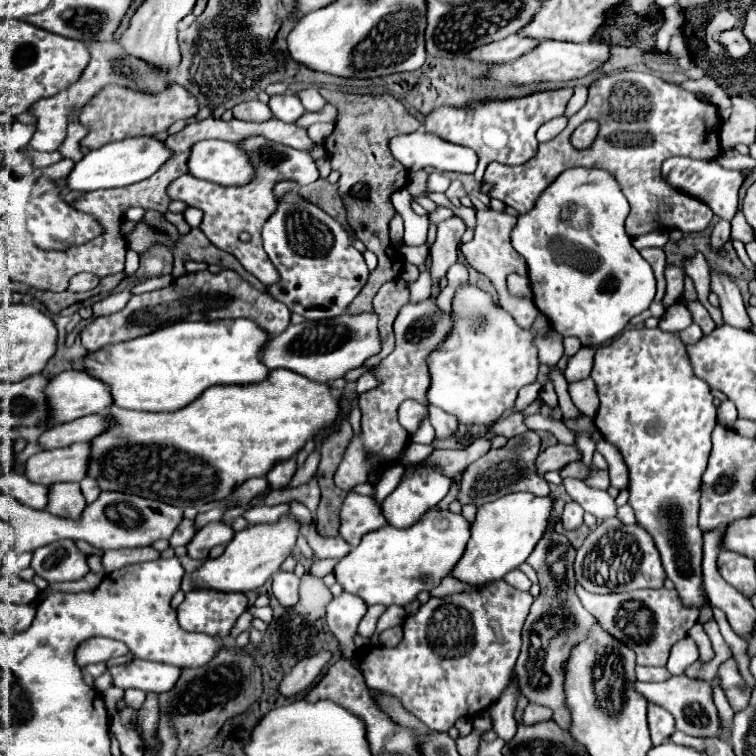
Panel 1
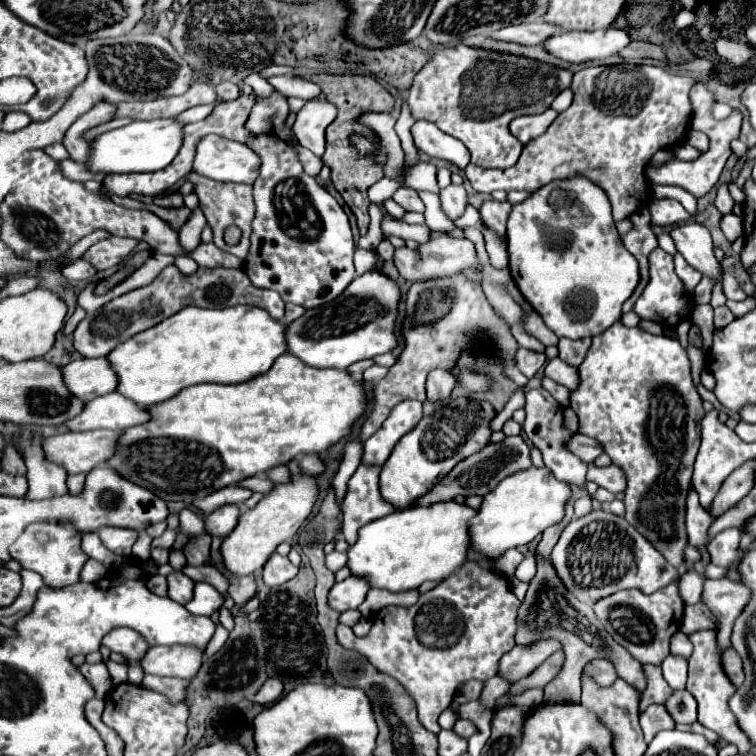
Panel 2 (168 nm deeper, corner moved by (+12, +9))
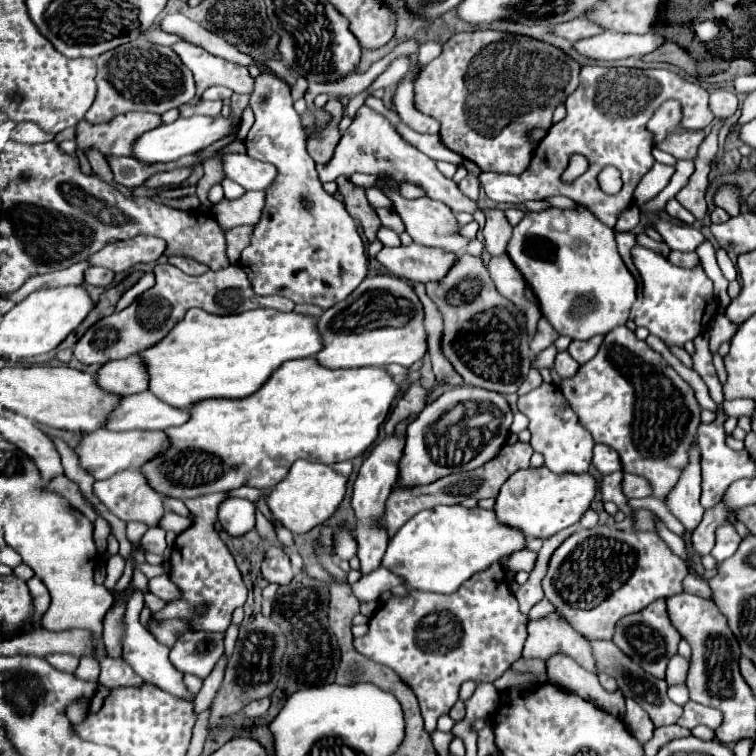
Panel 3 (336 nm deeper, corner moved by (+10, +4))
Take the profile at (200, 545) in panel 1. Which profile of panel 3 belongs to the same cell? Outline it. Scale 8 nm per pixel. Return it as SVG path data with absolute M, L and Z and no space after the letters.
M228 498L218 510L220 526L230 536L242 536L254 528L254 504L242 498Z

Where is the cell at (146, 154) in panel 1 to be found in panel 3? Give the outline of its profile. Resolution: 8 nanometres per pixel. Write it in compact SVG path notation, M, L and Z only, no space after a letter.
M192 116L192 118L178 118L172 124L162 124L154 130L144 132L134 144L132 144L132 158L142 164L160 164L160 162L176 162L182 156L198 152L198 148L206 148L206 144L212 144L212 140L218 140L218 136L226 136L230 132L230 118L208 118L208 116Z

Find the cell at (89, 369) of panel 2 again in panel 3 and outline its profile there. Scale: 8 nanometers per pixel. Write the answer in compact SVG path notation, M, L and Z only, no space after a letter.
M128 356L126 360L112 360L98 368L96 372L96 384L116 396L128 396L138 394L148 388L146 370L138 356Z

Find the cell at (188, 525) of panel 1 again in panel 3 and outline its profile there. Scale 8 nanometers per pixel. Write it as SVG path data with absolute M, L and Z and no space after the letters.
M160 526L148 528L148 532L142 536L142 548L146 552L154 552L154 554L162 554L166 550L166 540L164 540L164 530Z

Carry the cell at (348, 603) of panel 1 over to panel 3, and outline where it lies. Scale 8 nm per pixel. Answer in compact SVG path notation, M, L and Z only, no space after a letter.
M378 568L362 576L350 588L352 588L352 594L358 598L358 602L374 602L380 598L382 592L388 592L400 584L402 580L398 580L398 576L392 576L390 572L386 572L386 568Z

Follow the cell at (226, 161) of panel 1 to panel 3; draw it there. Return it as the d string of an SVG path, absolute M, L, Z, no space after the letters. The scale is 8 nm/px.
M222 154L222 172L226 180L240 184L244 190L264 190L274 180L274 166L254 160L246 154Z

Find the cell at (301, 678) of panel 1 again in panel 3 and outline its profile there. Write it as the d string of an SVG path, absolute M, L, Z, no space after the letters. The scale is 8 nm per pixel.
M262 698L262 700L256 700L256 702L250 702L246 708L244 708L244 714L246 716L262 716L270 706L270 698Z

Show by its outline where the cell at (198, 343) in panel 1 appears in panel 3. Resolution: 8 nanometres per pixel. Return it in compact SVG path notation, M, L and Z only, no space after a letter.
M190 308L186 316L154 346L138 352L148 372L148 390L162 402L174 408L188 408L190 404L204 398L244 398L254 394L270 374L280 368L286 360L314 356L322 348L322 340L314 330L316 318L300 314L284 314L272 308L248 310L242 314L216 316L202 308Z

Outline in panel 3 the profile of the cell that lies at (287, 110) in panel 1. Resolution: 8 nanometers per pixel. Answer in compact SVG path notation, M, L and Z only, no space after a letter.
M184 40L176 42L172 48L182 58L182 62L192 70L198 88L196 90L198 98L210 86L226 86L238 94L252 94L254 78L250 76L246 66L212 56L210 52Z

